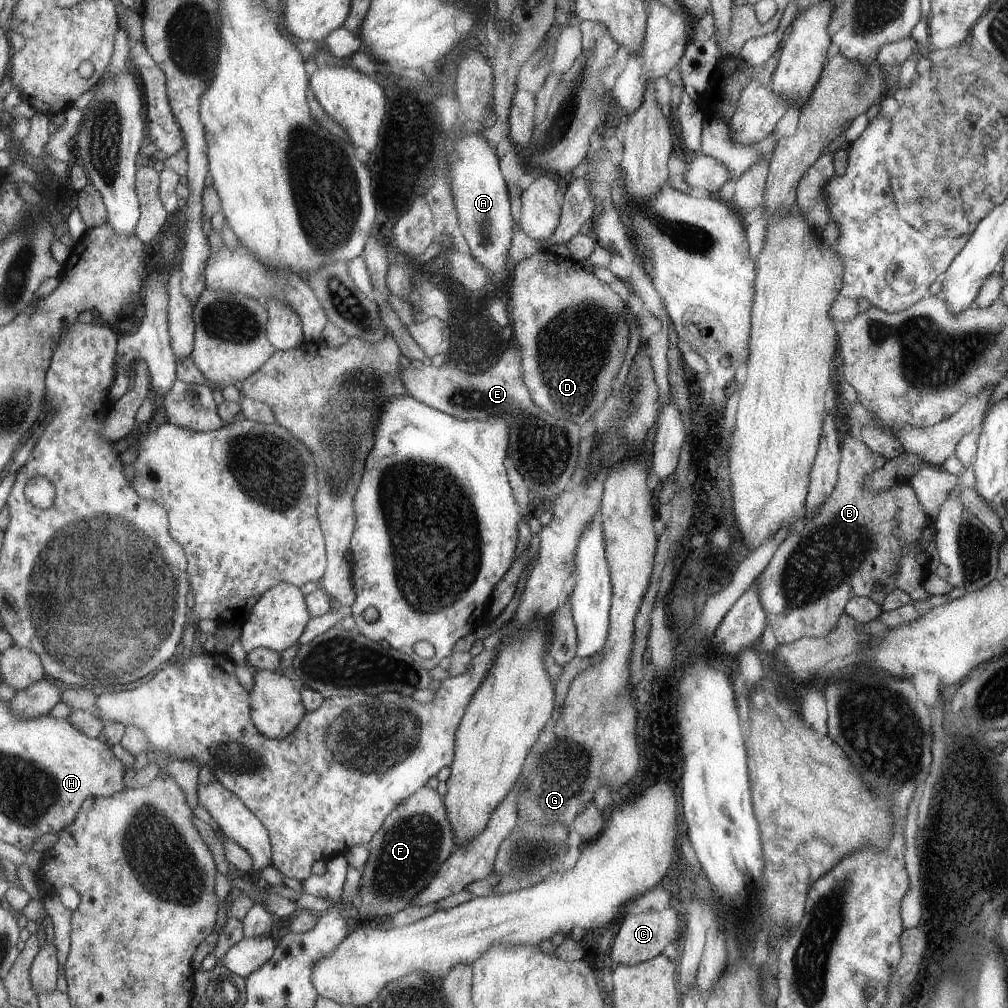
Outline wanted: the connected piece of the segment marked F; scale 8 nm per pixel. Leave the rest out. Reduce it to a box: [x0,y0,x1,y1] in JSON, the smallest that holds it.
[357,786,457,921]

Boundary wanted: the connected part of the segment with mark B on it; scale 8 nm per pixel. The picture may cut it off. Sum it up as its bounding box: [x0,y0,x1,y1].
[753,434,933,645]

